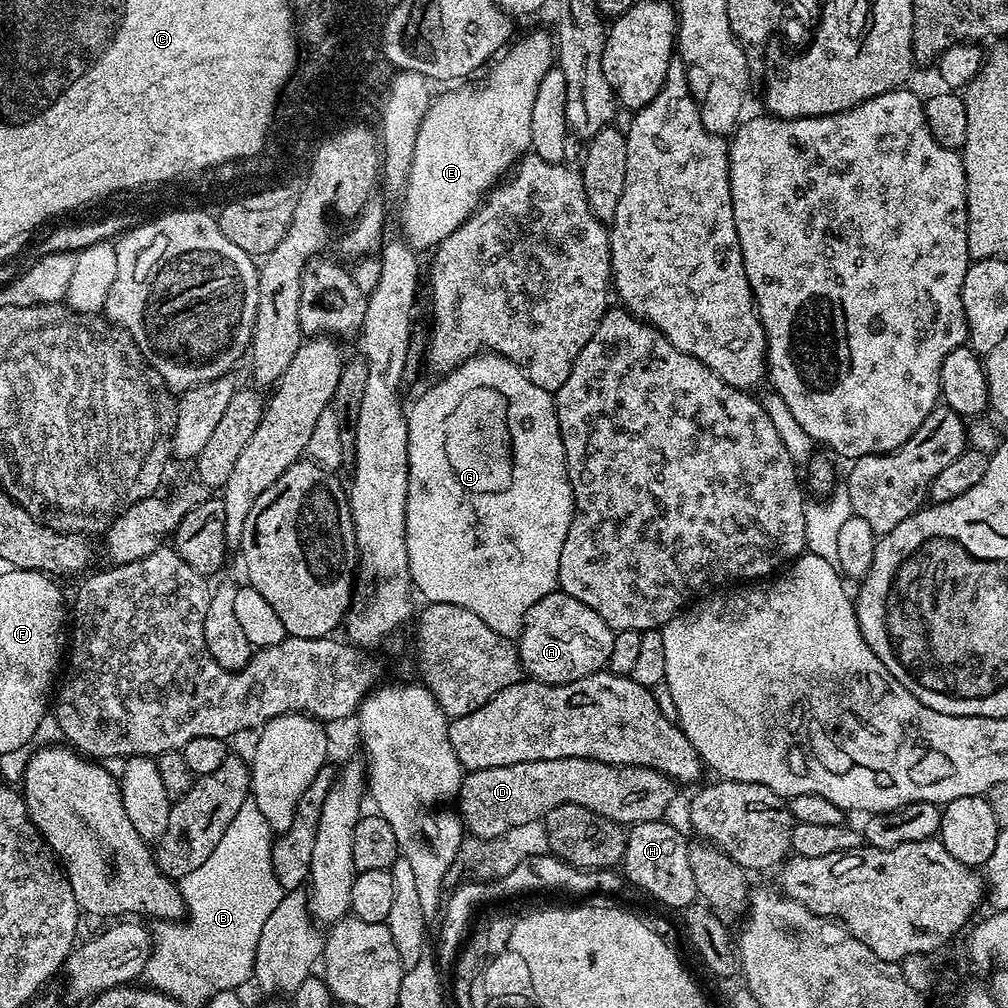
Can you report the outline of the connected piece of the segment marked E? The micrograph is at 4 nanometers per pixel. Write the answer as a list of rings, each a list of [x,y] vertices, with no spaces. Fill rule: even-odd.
[[[532,32],[525,40],[517,39],[487,69],[489,72],[484,84],[478,85],[476,89],[452,86],[449,87],[452,88],[449,92],[442,93],[440,97],[437,95],[431,101],[417,130],[413,164],[410,166],[408,184],[402,191],[404,197],[402,236],[412,248],[432,250],[447,236],[454,234],[454,230],[458,230],[458,226],[462,226],[462,222],[470,218],[470,214],[478,207],[480,201],[511,173],[516,167],[516,161],[531,149],[530,114],[534,110],[534,97],[538,95],[538,86],[542,83],[542,78],[546,78],[546,74],[554,66],[554,40],[551,35],[549,36],[544,32]]]

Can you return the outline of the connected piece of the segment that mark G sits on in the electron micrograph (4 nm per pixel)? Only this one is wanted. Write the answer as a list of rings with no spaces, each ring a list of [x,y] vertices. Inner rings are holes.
[[[482,352],[479,356],[472,356],[466,362],[454,369],[453,372],[445,372],[439,377],[440,380],[433,388],[428,388],[416,401],[413,402],[412,408],[407,409],[408,417],[408,489],[406,490],[406,558],[410,566],[410,578],[412,579],[412,587],[417,593],[420,592],[425,596],[428,604],[453,604],[454,606],[462,606],[466,610],[470,610],[474,614],[478,614],[478,618],[482,618],[482,622],[486,622],[486,626],[490,626],[490,630],[494,630],[498,634],[512,638],[519,633],[524,627],[524,615],[532,606],[542,598],[546,598],[546,594],[557,591],[560,579],[558,578],[558,562],[562,558],[562,542],[566,542],[566,530],[570,530],[570,522],[576,507],[574,506],[574,498],[572,497],[572,487],[570,486],[570,478],[568,477],[568,467],[566,466],[566,454],[562,446],[562,434],[558,426],[558,414],[556,413],[556,401],[553,393],[542,390],[542,386],[534,386],[534,382],[530,382],[530,378],[524,373],[523,368],[519,368],[514,362],[510,362],[505,356],[498,356],[494,352]]]

